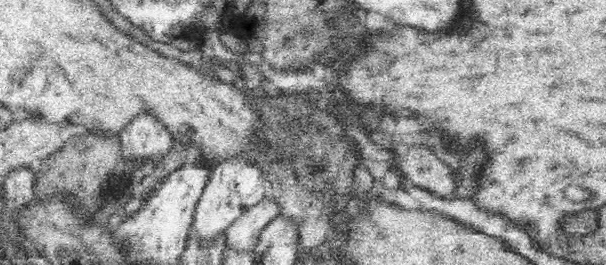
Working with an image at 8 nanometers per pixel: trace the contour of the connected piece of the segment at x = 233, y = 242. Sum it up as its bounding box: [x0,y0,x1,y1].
[227,199,282,249]

